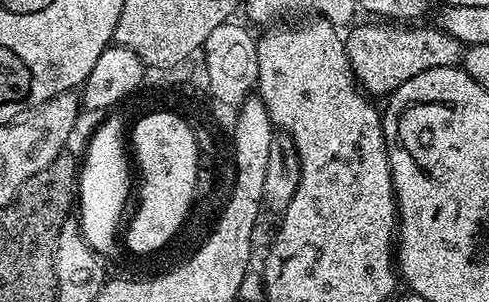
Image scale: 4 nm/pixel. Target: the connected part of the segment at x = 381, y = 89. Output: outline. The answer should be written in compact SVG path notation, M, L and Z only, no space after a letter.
M356 24L344 38L353 75L357 78L358 86L370 96L388 96L399 85L427 69L454 67L464 60L465 45L438 27L430 25L409 29L407 25L382 24Z

